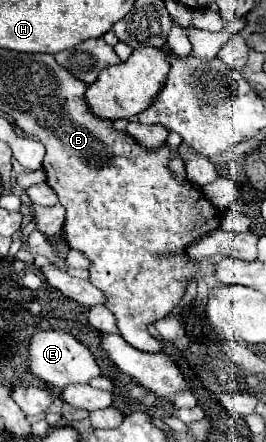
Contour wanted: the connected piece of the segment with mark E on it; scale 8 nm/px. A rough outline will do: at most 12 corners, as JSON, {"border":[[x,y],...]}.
{"border":[[39,332],[29,370],[63,388],[87,384],[101,370],[67,332]]}

